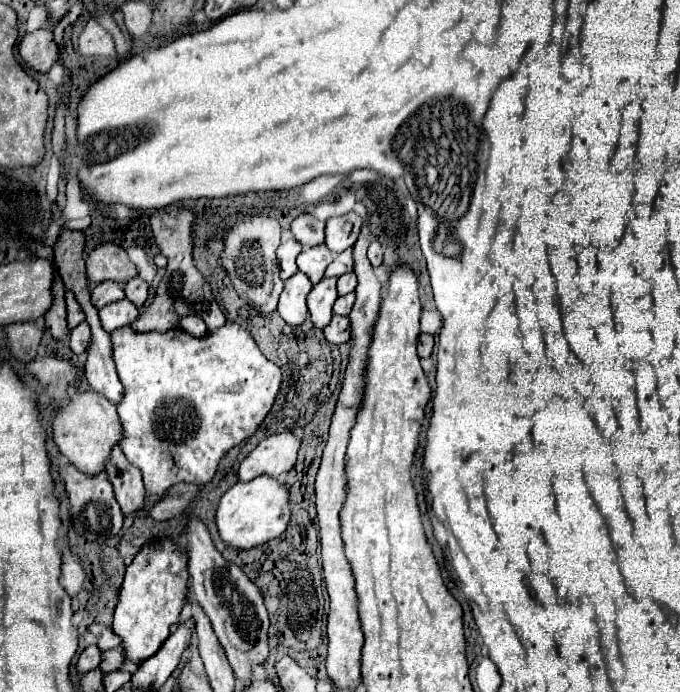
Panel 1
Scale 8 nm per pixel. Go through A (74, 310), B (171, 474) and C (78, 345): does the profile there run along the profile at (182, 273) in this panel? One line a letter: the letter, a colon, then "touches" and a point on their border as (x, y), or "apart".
A: apart
B: touches (150, 331)
C: apart

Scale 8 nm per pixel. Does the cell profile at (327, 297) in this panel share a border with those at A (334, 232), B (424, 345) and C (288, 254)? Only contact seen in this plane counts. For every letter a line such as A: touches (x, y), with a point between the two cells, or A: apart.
A: apart
B: apart
C: apart

